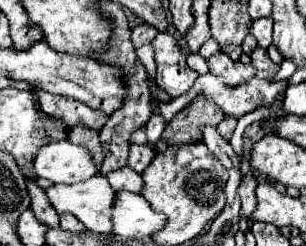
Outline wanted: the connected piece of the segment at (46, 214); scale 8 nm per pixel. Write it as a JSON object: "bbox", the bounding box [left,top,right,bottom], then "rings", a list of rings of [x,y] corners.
{"bbox":[28,181,60,229],"rings":[[[34,181],[28,183],[28,191],[30,191],[30,197],[32,197],[32,211],[34,211],[36,219],[40,223],[44,223],[46,227],[52,227],[52,229],[60,227],[60,217],[54,211],[54,207],[50,205],[48,197],[44,197],[44,191]]]}

